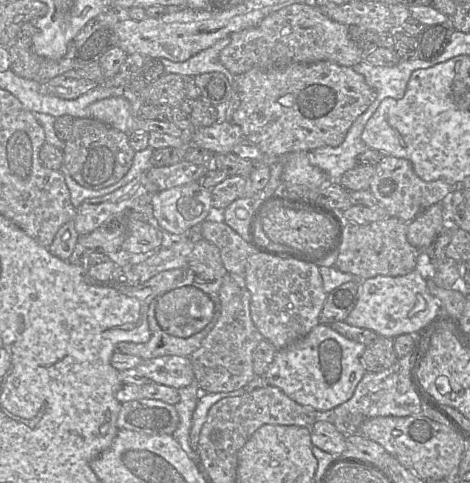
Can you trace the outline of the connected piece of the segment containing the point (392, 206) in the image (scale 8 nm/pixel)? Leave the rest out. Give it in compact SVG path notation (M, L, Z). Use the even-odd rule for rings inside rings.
M384 156L375 166L375 173L370 183L370 191L390 217L404 222L412 221L418 214L430 206L441 202L449 193L454 192L453 186L442 180L426 182L414 172L410 161L392 156Z

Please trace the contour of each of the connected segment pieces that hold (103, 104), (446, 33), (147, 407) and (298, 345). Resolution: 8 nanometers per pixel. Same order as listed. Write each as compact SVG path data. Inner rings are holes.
M112 96L88 106L90 116L122 132L129 133L128 120L134 115L130 100L124 96Z
M451 18L442 24L426 26L417 36L417 58L429 61L439 57L451 41L453 32Z
M147 398L121 403L117 419L119 429L146 434L173 435L178 424L179 416L174 405Z
M319 323L307 335L278 349L264 373L268 385L278 387L298 404L329 414L348 401L366 373L361 356L366 345L345 338L327 324Z

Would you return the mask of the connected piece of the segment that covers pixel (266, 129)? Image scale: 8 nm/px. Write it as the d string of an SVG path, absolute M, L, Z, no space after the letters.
M331 61L292 63L274 69L252 68L243 74L234 75L234 79L238 86L240 105L233 113L232 121L241 127L245 138L256 144L269 158L341 145L354 121L376 99L376 92L361 74L352 67Z

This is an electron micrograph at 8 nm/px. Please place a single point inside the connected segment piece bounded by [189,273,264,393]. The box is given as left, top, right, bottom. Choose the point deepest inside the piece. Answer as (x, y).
(224, 361)

